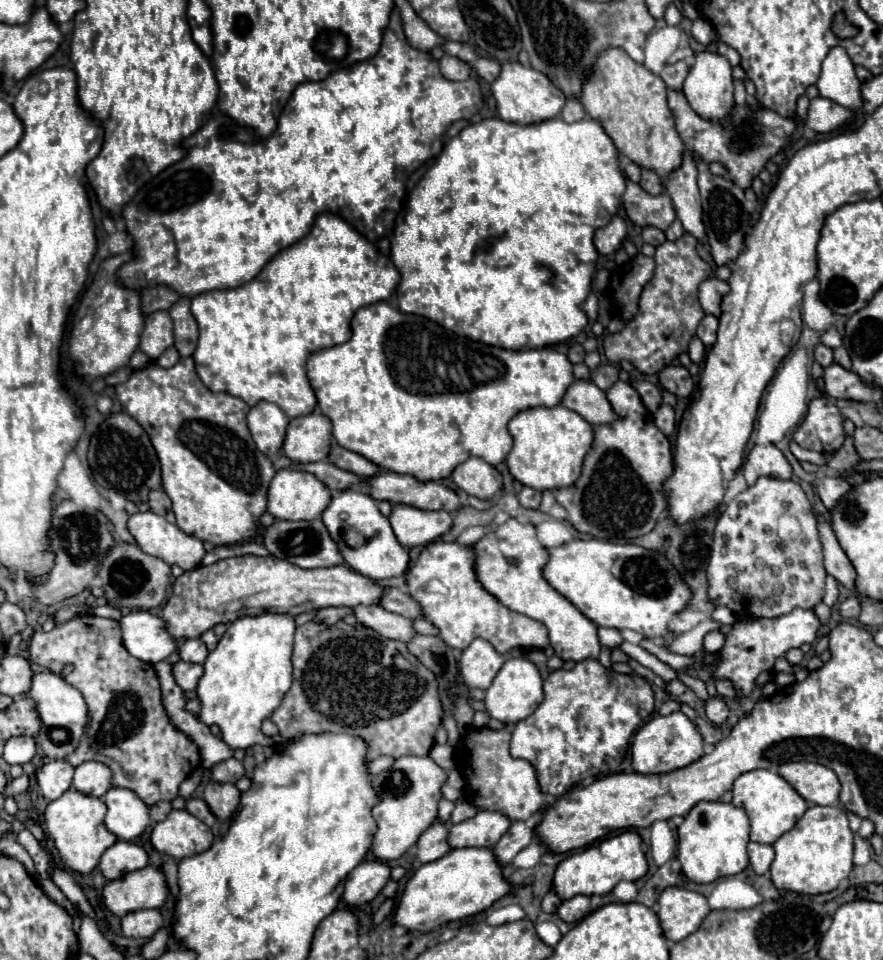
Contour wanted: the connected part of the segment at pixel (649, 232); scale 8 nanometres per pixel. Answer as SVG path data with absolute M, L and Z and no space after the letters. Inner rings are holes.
M646 226L646 228L642 230L642 238L644 238L644 242L648 242L648 244L652 244L652 246L660 246L660 244L666 242L664 232L658 230L658 228L652 228L652 226Z

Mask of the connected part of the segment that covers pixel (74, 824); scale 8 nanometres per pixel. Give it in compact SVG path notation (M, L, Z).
M74 788L66 790L58 800L52 800L44 812L46 818L46 832L54 840L60 858L64 864L76 872L88 874L94 870L102 858L102 854L118 840L108 828L104 826L104 816L106 816L106 804L100 798L82 794Z

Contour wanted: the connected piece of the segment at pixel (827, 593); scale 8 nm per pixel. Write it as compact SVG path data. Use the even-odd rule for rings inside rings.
M828 576L826 578L826 590L824 590L822 602L826 606L832 606L832 604L836 604L836 598L838 598L838 582L832 576Z

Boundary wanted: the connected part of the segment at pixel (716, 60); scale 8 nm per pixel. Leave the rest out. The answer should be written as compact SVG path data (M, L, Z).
M708 50L698 52L694 56L694 64L690 66L690 72L684 80L684 90L682 90L688 104L692 106L692 110L706 120L722 120L734 106L732 90L734 88L732 88L732 66L730 66L730 62L716 52L708 52Z

